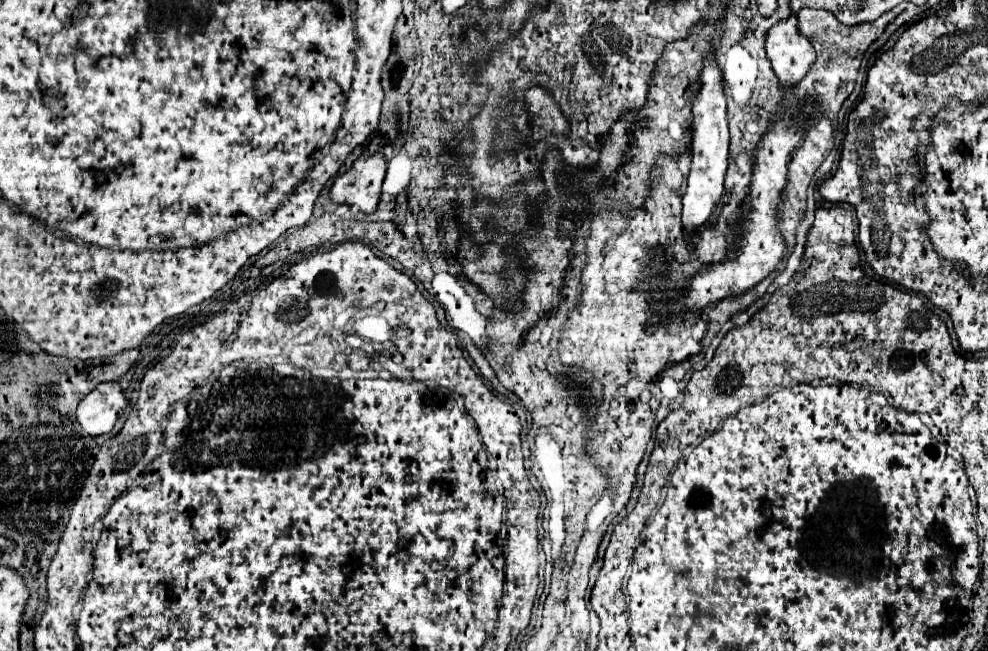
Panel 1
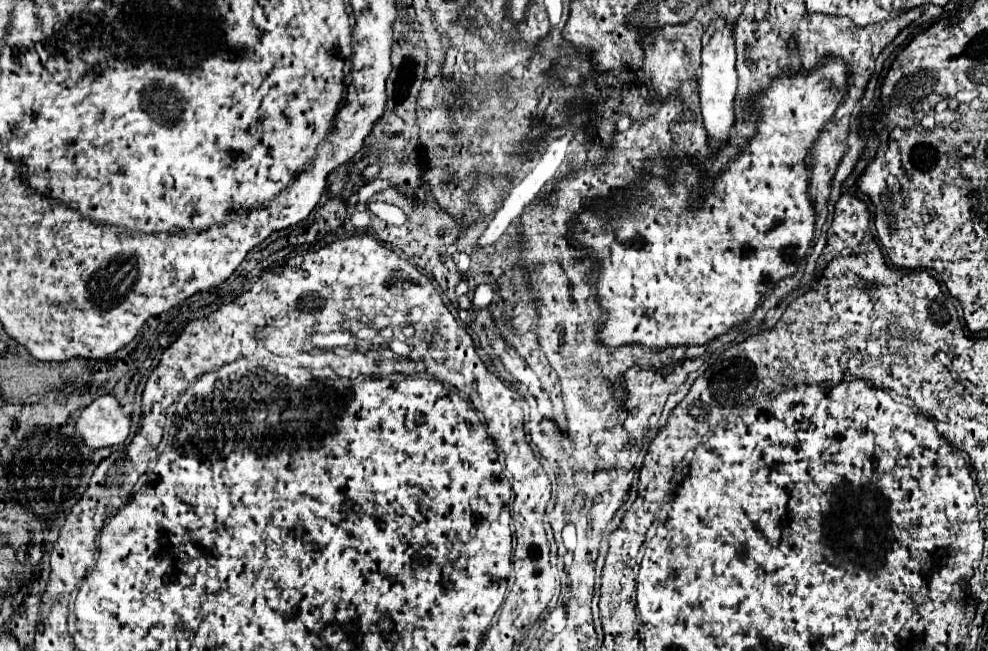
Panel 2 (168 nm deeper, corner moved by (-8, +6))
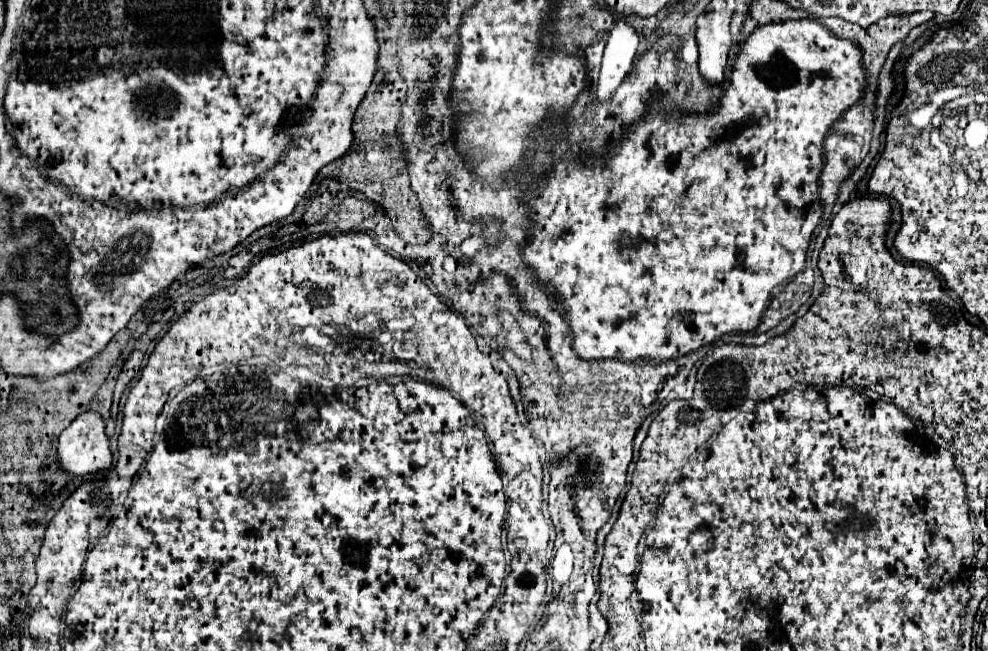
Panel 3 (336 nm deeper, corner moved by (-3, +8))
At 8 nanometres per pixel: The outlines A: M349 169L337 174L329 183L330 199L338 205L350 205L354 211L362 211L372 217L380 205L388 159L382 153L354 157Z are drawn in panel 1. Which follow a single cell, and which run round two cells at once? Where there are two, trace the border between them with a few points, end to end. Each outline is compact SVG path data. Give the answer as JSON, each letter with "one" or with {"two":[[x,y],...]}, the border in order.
{"A":"one"}

